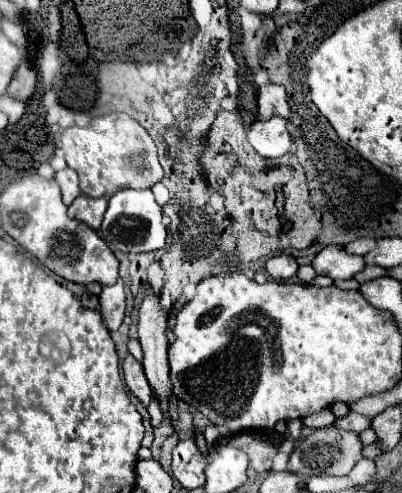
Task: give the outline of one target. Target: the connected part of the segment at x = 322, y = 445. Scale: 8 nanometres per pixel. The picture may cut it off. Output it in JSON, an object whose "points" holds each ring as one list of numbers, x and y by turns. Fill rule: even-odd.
{"points":[[324,427,324,429,316,429,312,435,308,435,306,439,298,441,290,461,288,461,288,471,294,471,302,477,312,477,312,475,348,475,350,469,362,459,360,455,362,451,362,443,358,439,356,433,344,431,344,429,336,429,332,427]]}

